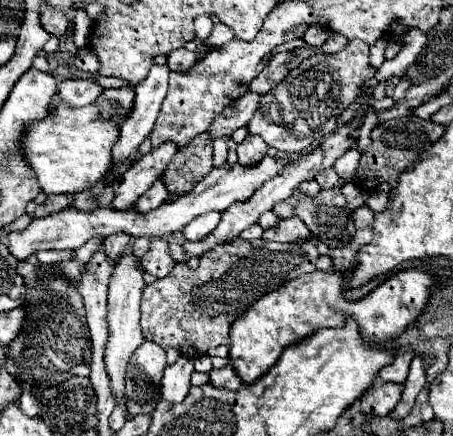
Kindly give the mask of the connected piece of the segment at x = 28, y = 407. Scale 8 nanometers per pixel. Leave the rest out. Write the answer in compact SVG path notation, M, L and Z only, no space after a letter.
M22 393L22 397L18 401L20 401L20 409L24 411L24 415L28 415L28 417L38 415L38 401L32 393Z

